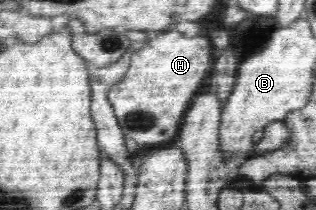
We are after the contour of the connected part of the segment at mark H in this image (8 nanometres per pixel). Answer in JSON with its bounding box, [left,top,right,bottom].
[107,31,213,149]

